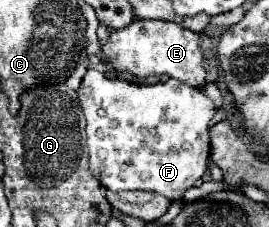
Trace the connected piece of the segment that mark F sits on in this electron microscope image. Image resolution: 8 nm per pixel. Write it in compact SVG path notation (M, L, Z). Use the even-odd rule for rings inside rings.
M90 69L78 87L80 107L88 121L90 171L110 191L152 191L170 201L182 201L184 193L208 169L208 123L216 105L202 89L168 79L154 85L138 85L108 79Z

